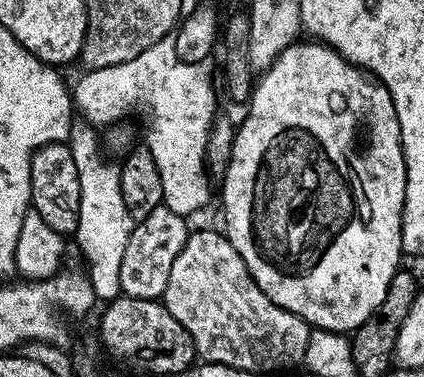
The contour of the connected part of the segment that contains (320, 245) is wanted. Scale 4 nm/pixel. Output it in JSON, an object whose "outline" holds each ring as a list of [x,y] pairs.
{"outline":[[[303,39],[291,45],[285,51],[281,51],[279,58],[254,82],[251,99],[246,109],[247,118],[241,123],[238,122],[231,158],[227,164],[227,170],[221,175],[221,181],[223,181],[223,221],[227,224],[225,235],[231,240],[233,247],[237,247],[237,255],[241,255],[241,259],[245,259],[245,267],[249,267],[249,275],[253,275],[257,287],[261,287],[261,291],[265,291],[265,295],[269,295],[269,299],[273,299],[273,303],[277,303],[277,307],[297,315],[302,321],[316,329],[331,329],[333,332],[341,334],[354,331],[359,328],[361,323],[365,323],[365,319],[369,319],[369,315],[373,315],[373,311],[377,311],[377,307],[381,307],[381,303],[385,299],[385,291],[389,291],[389,283],[393,279],[393,275],[399,272],[401,268],[399,257],[404,256],[403,244],[401,243],[401,223],[403,222],[403,208],[405,207],[407,168],[405,167],[405,155],[401,147],[401,127],[397,123],[393,99],[389,95],[389,91],[383,86],[382,81],[372,77],[370,73],[360,69],[358,65],[352,65],[350,61],[346,61],[335,49],[331,49],[328,45],[314,39]]]}

